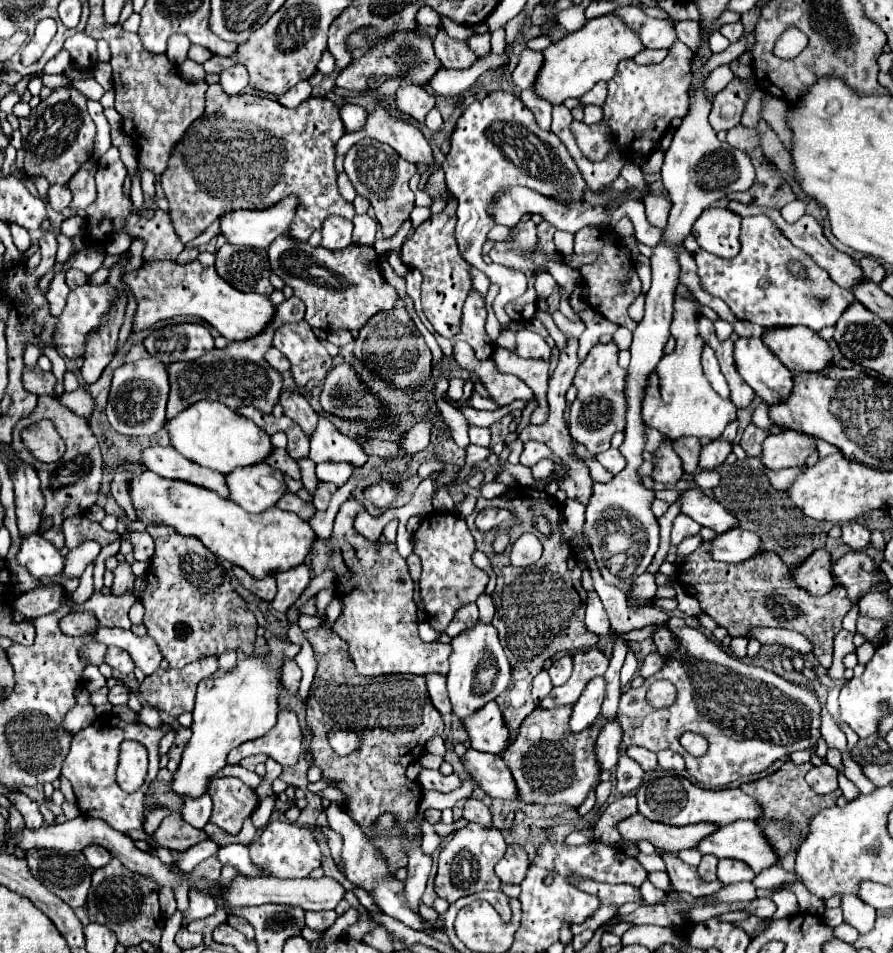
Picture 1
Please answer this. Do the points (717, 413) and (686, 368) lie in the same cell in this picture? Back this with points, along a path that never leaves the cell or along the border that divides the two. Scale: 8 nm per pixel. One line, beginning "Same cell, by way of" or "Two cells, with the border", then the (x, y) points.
Same cell, by way of (709, 417)

